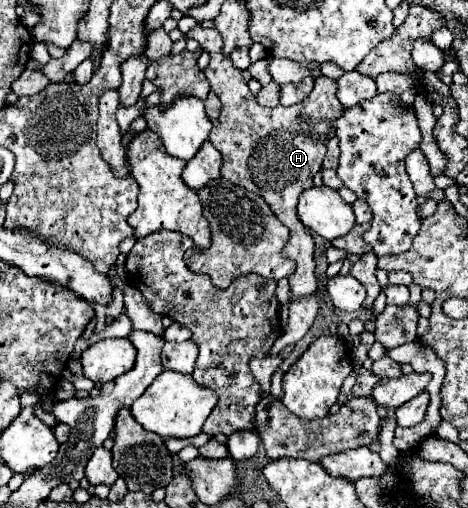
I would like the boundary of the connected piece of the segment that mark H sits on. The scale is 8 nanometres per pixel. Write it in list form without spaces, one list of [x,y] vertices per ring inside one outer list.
[[[196,26],[186,36],[194,38],[200,48],[210,52],[210,64],[204,74],[222,102],[222,112],[218,118],[220,126],[212,128],[210,132],[210,142],[222,152],[220,176],[260,194],[274,216],[290,230],[282,254],[296,262],[296,272],[288,278],[292,298],[308,296],[318,288],[314,276],[314,238],[300,224],[296,216],[296,204],[300,192],[312,188],[312,178],[322,168],[322,160],[326,156],[326,140],[336,134],[334,120],[342,112],[342,104],[336,98],[336,82],[320,74],[314,78],[310,96],[302,102],[294,106],[264,108],[250,94],[248,84],[242,80],[242,70],[234,68],[230,58],[220,56],[222,40],[214,28]]]

